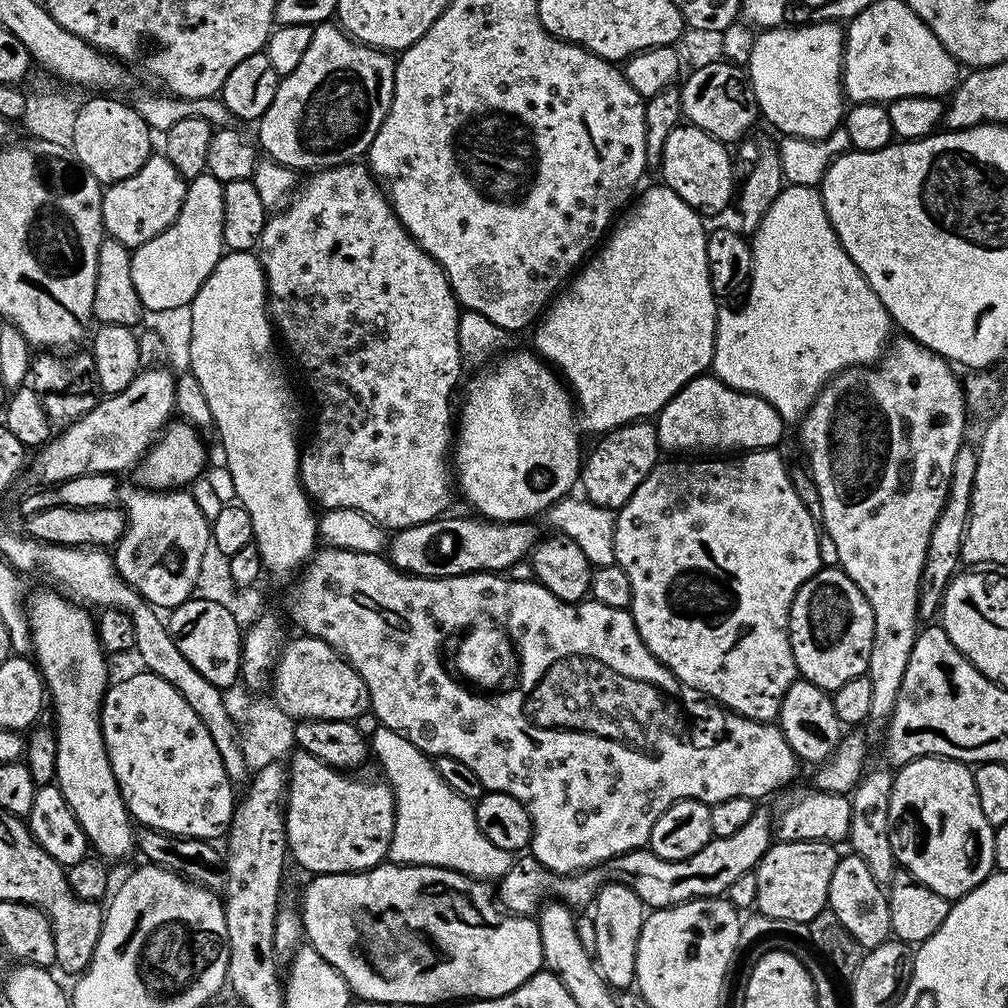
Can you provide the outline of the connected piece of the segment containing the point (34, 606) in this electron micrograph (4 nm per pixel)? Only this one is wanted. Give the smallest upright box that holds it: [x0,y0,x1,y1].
[26,590,134,861]

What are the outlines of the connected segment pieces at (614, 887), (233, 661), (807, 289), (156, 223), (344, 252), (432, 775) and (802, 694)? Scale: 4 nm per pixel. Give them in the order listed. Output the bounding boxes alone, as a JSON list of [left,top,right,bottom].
[[591,882,646,990],[166,599,242,690],[710,186,894,422],[102,154,186,250],[258,162,462,530],[370,726,514,882],[778,678,842,766]]

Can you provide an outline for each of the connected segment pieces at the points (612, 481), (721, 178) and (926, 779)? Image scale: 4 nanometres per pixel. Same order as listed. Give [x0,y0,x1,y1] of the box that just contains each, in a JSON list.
[[578,418,662,510],[658,122,738,214],[890,756,996,902]]

